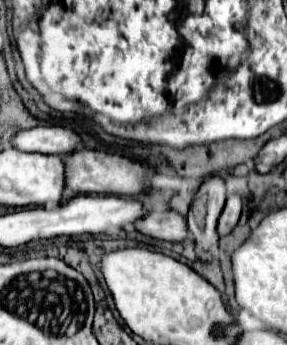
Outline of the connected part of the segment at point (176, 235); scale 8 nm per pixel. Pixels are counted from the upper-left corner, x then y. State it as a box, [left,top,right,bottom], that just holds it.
[134,210,188,242]

